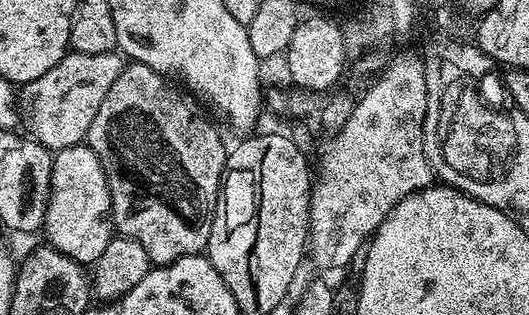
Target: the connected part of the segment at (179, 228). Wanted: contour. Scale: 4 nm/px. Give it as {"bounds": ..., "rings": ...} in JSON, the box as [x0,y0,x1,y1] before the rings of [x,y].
{"bounds":[86,64,228,266],"rings":[[[127,64],[112,87],[108,87],[108,95],[104,95],[104,103],[100,103],[100,111],[96,111],[86,136],[106,171],[113,228],[121,236],[136,239],[155,266],[205,250],[220,205],[228,156],[228,145],[222,142],[221,135],[173,87],[152,67]]]}

